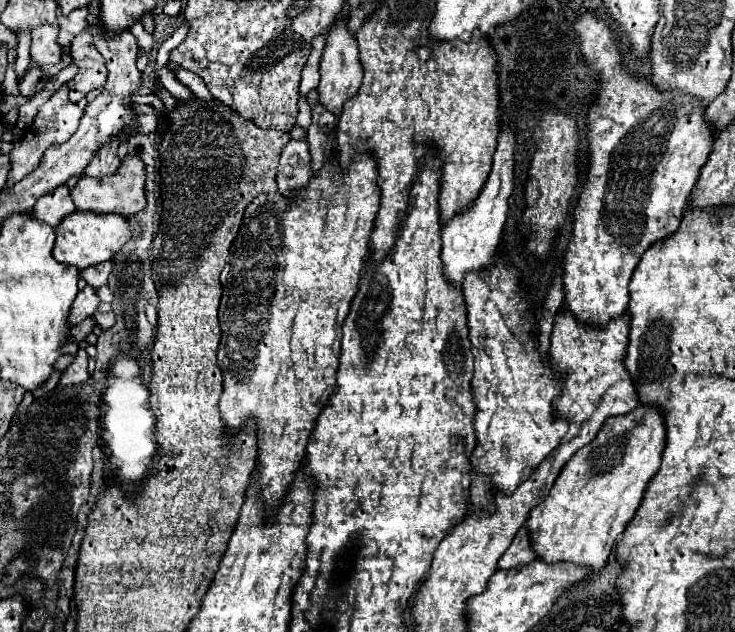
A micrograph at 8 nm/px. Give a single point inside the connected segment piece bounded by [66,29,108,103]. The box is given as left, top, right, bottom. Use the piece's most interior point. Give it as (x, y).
(91, 74)

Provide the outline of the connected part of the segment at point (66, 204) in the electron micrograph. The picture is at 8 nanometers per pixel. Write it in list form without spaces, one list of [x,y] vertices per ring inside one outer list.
[[[58,185],[54,191],[46,193],[46,197],[40,197],[32,211],[50,227],[56,227],[68,213],[76,211],[68,185]]]

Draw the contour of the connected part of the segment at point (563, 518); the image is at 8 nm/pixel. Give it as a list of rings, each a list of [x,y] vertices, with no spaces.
[[[638,405],[634,411],[626,415],[606,419],[598,435],[588,445],[578,449],[574,457],[562,467],[548,497],[530,511],[526,527],[530,529],[532,547],[538,553],[538,557],[548,563],[572,561],[578,565],[590,565],[594,567],[596,573],[602,571],[616,545],[618,535],[626,529],[628,521],[634,517],[650,479],[660,469],[660,457],[664,447],[666,447],[666,423],[660,409],[654,405]]]

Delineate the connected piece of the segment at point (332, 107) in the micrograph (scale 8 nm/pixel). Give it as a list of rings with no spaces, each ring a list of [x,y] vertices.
[[[340,17],[336,19],[336,23],[330,27],[328,37],[326,37],[326,47],[320,59],[320,85],[318,85],[318,93],[320,93],[320,103],[330,111],[330,113],[340,113],[342,105],[346,103],[346,99],[350,99],[356,89],[360,87],[362,81],[362,63],[360,63],[360,55],[358,55],[358,43],[356,37],[348,31],[348,17]]]

